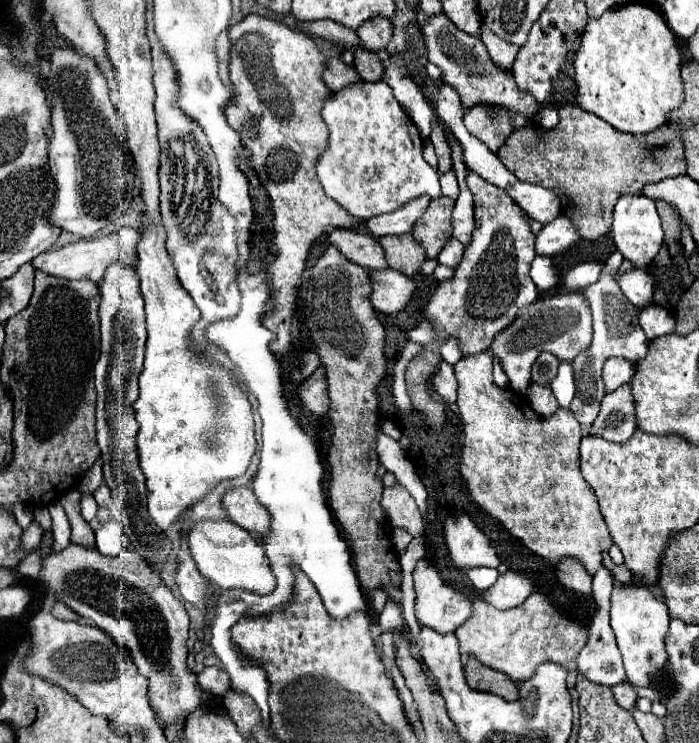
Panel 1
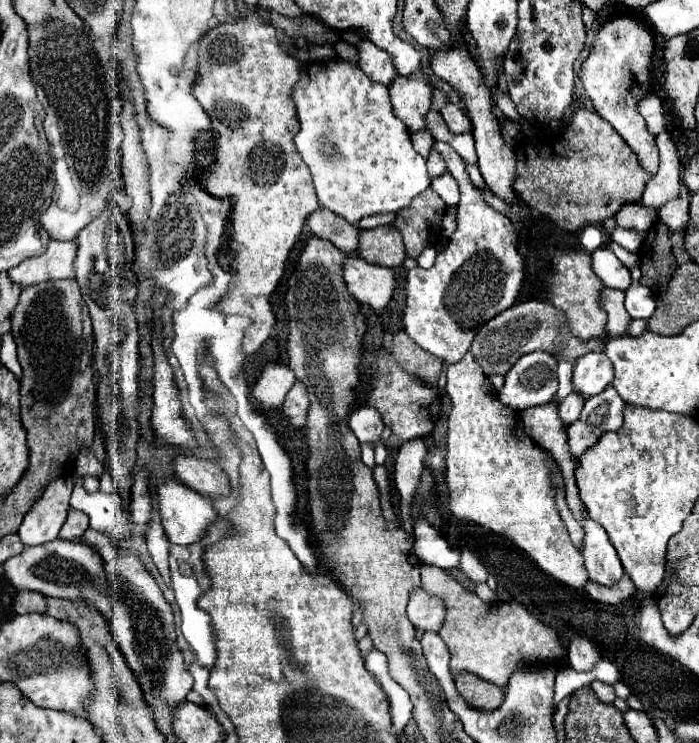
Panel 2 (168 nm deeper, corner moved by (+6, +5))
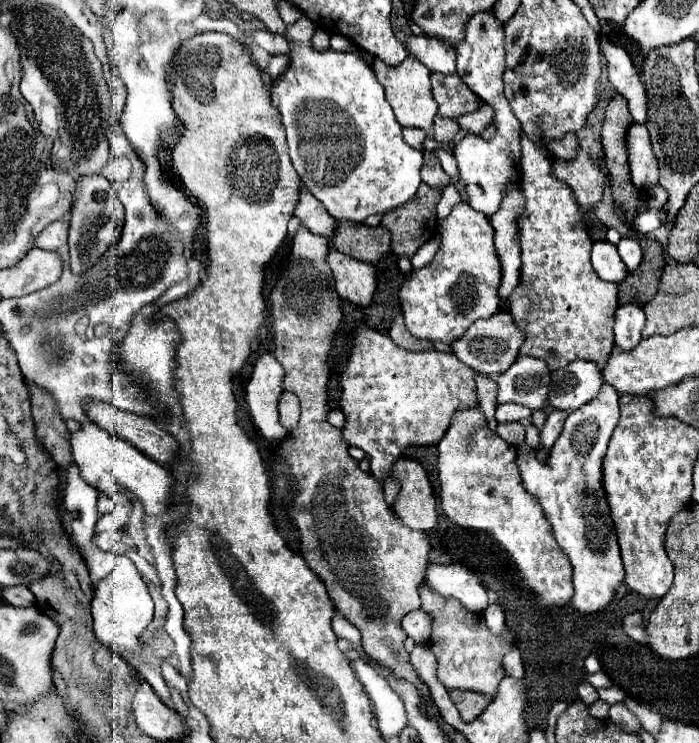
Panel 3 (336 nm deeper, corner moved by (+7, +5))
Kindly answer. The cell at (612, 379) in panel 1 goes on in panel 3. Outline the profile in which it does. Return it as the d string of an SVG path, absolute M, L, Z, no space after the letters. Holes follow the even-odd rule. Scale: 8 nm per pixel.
M572 361L564 369L552 371L550 385L550 405L562 411L574 411L584 403L592 401L600 387L604 385L604 377L592 361Z

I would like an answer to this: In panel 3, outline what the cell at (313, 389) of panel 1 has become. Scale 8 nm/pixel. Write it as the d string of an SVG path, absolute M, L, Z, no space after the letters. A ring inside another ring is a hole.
M284 391L282 397L280 397L280 403L278 403L278 411L280 411L280 423L288 431L296 429L298 419L300 419L300 401L298 401L296 393Z

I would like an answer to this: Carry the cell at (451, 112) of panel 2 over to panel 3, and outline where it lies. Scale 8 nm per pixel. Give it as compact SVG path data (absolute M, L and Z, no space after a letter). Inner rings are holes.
M440 113L434 117L434 139L438 143L452 141L458 131L460 131L458 121L448 121L448 117L440 117Z

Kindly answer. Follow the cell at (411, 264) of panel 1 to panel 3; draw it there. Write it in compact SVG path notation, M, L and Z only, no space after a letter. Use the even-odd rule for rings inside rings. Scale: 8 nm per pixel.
M338 221L338 231L332 237L332 243L340 253L366 263L378 263L392 251L392 237L382 225L368 227L364 223Z

